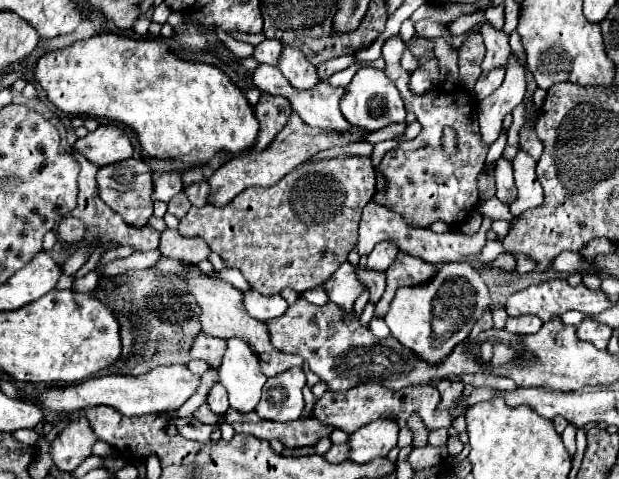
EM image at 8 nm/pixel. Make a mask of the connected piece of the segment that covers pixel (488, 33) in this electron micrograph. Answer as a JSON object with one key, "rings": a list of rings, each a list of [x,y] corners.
{"rings":[[[481,23],[481,35],[487,47],[487,55],[481,63],[483,71],[495,69],[495,67],[507,67],[507,61],[511,57],[511,47],[509,47],[509,37],[503,31],[497,31],[491,23]]]}

